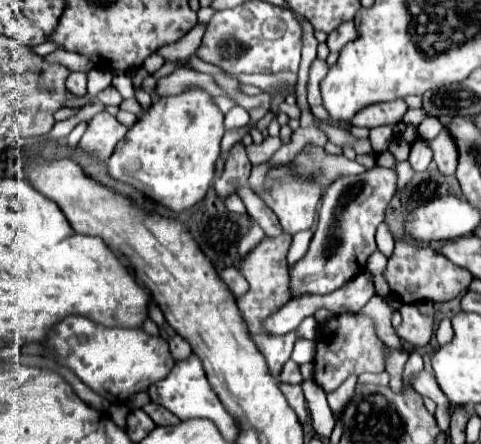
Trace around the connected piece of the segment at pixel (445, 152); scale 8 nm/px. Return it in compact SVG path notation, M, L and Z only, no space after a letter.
M443 128L441 134L433 142L428 143L429 148L433 150L433 162L439 166L439 172L443 176L455 174L455 170L457 170L457 148L455 148L453 138L447 134L447 130Z

